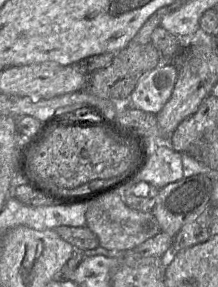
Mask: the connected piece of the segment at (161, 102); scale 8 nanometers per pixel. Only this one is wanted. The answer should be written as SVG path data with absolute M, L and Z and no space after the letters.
M162 58L161 64L140 78L130 96L130 104L157 115L171 97L177 73L176 65Z

